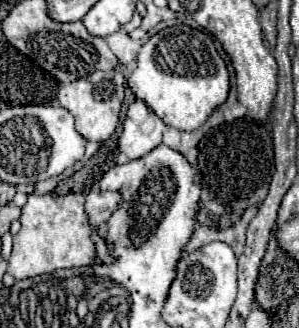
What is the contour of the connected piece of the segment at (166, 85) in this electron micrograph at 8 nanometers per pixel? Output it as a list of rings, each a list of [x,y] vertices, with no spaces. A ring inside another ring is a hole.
[[[181,25],[155,33],[141,47],[137,69],[127,79],[127,85],[165,125],[179,131],[195,131],[207,121],[217,105],[225,103],[229,73],[213,39],[199,29]]]

